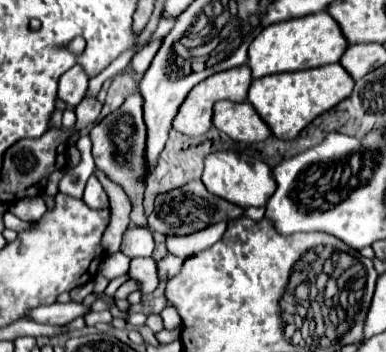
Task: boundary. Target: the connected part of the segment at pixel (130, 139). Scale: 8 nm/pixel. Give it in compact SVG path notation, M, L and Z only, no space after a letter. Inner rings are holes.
M131 93L125 103L101 119L93 129L91 129L91 141L93 141L93 159L95 167L103 171L113 183L121 185L125 193L131 199L133 211L131 211L131 223L135 227L147 227L147 217L143 215L143 153L145 153L145 123L143 123L143 99L139 93Z

